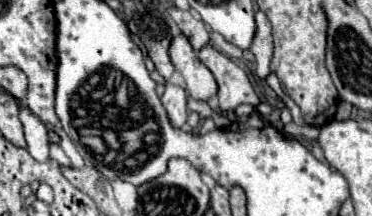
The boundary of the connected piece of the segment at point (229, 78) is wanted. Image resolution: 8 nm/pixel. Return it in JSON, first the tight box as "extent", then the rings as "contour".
{"extent":[197,45,261,113],"contour":[[[205,45],[197,53],[197,57],[209,67],[209,71],[217,79],[217,85],[219,85],[217,97],[219,97],[219,105],[223,113],[235,111],[235,107],[241,103],[249,103],[253,107],[261,103],[257,93],[253,91],[253,85],[247,73],[235,61],[231,61],[229,57],[225,57],[211,45]]]}

